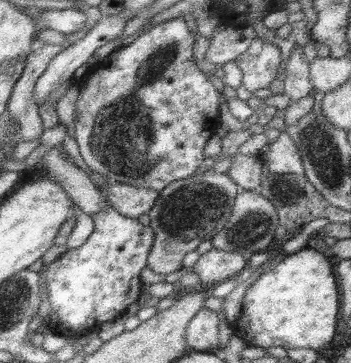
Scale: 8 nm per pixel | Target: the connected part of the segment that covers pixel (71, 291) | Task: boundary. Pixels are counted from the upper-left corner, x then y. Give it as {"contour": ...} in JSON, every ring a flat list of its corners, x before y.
{"contour":[[106,203,102,206,102,209,99,209,96,213,93,213,92,220,94,224,94,230,90,233,90,236,85,240,84,243,80,247,76,249,67,249,66,252,60,254,49,266,45,268,43,273,46,280,46,289,48,290,48,301,50,305,50,311,48,318,45,319,45,322,49,325,52,331,56,331,63,335,65,338,77,338,79,336,86,336,90,332,97,332,99,330,99,325,102,323,106,323,112,321,116,318,123,318,126,316,132,308,135,307,136,302,139,299,139,295,142,292,140,282,140,278,138,275,140,270,147,265,147,255,149,249,151,248,154,231,150,229,150,227,143,227,140,223,138,223,137,219,130,219,130,217,123,217,118,213,109,203]]}

